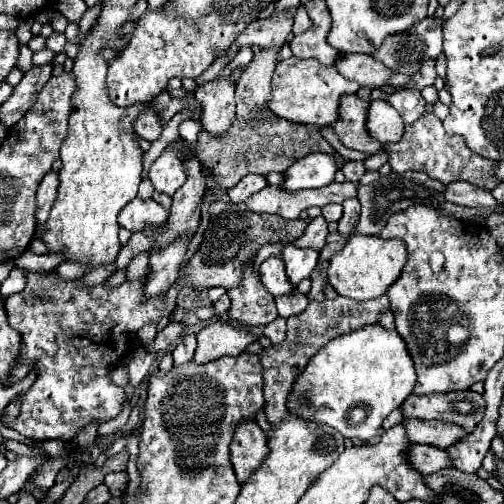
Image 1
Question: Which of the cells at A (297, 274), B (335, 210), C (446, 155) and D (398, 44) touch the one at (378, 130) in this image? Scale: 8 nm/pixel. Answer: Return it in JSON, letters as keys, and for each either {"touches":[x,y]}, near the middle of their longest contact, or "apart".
{"A":"apart","B":"apart","C":{"touches":[399,139]},"D":"apart"}

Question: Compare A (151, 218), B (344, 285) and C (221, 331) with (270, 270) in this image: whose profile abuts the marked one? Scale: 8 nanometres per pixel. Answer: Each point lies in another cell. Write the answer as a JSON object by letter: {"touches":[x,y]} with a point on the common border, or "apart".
{"A":"apart","B":"apart","C":"apart"}

